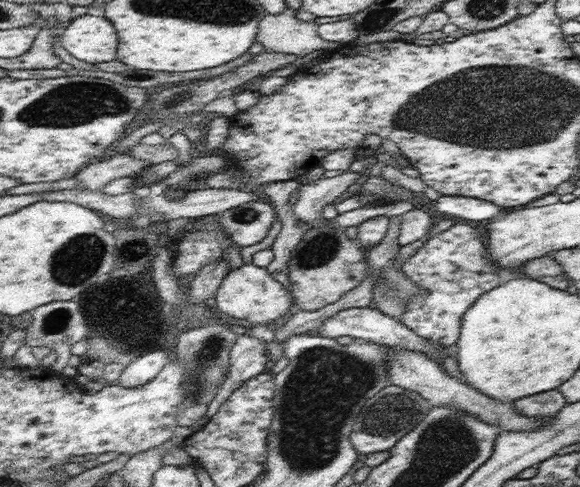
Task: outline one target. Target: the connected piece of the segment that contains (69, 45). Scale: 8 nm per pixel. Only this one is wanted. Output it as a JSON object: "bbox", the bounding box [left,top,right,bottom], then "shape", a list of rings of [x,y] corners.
{"bbox":[60,16,119,64],"shape":[[[74,16],[60,34],[60,43],[70,55],[88,64],[116,60],[119,39],[106,16]]]}

